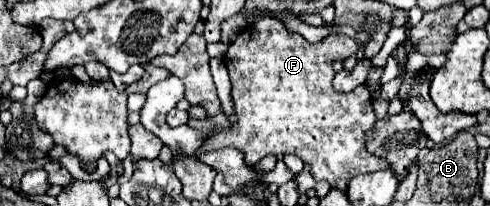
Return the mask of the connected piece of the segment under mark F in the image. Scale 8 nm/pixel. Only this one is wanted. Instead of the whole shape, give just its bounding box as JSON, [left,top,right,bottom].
[200,17,388,189]

